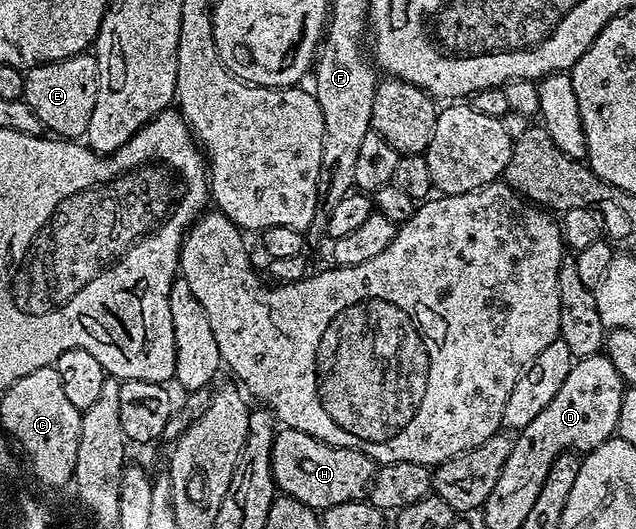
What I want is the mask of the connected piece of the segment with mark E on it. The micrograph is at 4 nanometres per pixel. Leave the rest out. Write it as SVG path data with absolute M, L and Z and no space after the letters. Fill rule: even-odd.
M92 52L77 53L74 57L37 65L25 73L25 96L23 100L31 107L50 134L61 139L81 139L85 137L91 123L91 111L95 111L95 95L99 91L99 67Z

